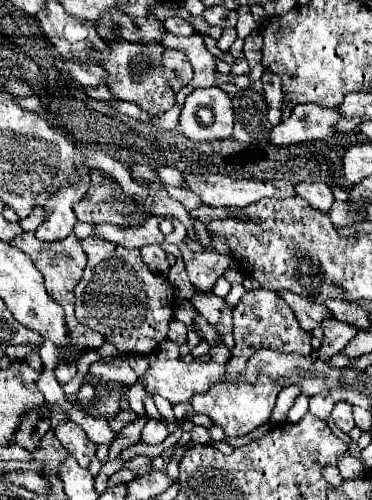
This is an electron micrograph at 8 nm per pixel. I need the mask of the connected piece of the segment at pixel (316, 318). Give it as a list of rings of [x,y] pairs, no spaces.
[[[282,290],[278,296],[292,308],[298,324],[300,324],[306,332],[318,328],[318,326],[322,324],[322,320],[326,320],[326,318],[332,316],[330,310],[328,310],[324,304],[308,302],[306,298],[300,298],[298,294],[292,294],[292,292],[288,292],[288,290]]]

